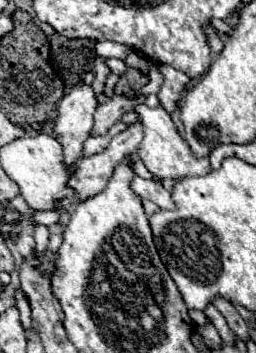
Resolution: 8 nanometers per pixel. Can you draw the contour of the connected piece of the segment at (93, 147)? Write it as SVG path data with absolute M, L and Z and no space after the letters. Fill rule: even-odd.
M116 122L104 136L90 136L90 138L84 142L84 156L102 152L102 150L110 144L110 140L112 140L118 132L122 132L122 130L126 130L126 128L128 128L128 124L124 124L124 122Z

